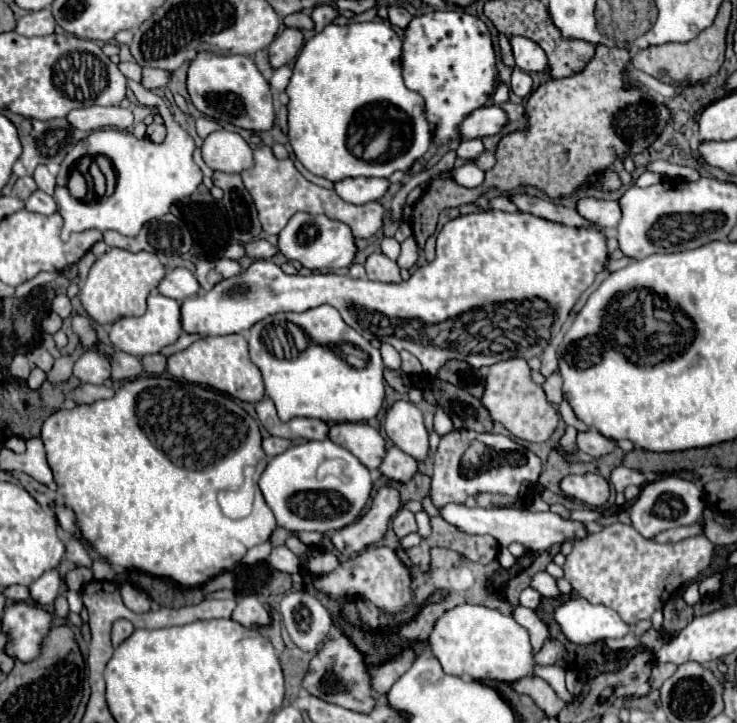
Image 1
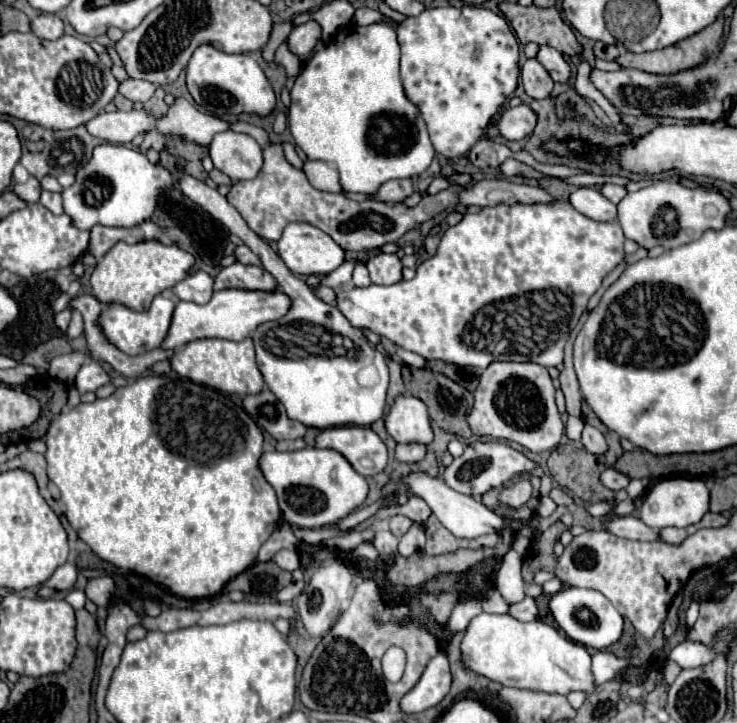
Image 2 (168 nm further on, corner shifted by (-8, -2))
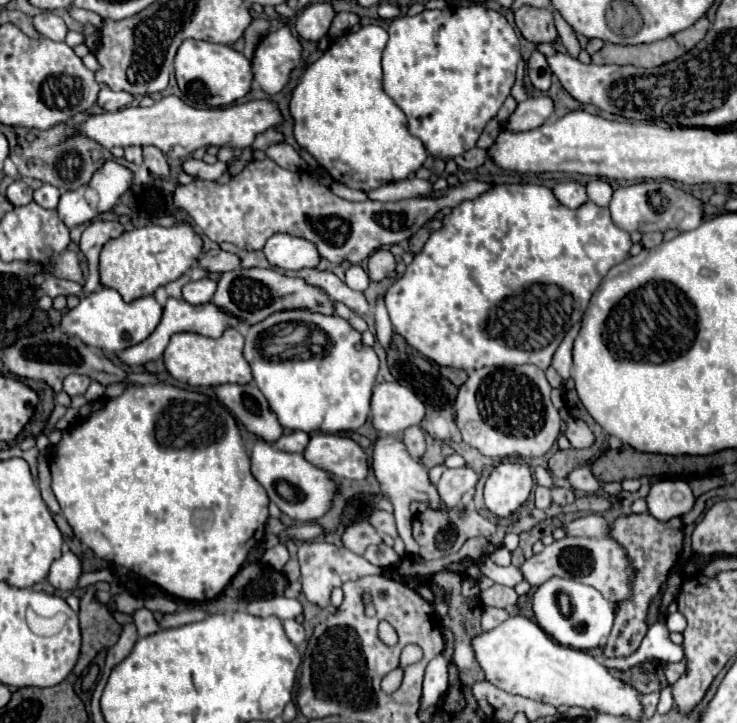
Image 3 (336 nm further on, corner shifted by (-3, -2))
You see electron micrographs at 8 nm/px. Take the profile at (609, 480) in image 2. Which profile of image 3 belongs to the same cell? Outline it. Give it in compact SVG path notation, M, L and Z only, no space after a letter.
M584 464L580 468L574 468L566 480L570 482L570 486L574 490L580 490L580 492L586 492L586 494L594 494L600 490L600 482L594 478L594 474L590 472L590 466Z

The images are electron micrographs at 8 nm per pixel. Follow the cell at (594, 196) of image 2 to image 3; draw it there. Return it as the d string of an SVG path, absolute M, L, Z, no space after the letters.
M570 180L570 182L558 182L552 188L552 192L558 198L558 202L564 204L564 206L568 206L568 208L578 208L578 206L582 206L588 200L586 188L582 184L578 184L578 182L574 182L574 180Z

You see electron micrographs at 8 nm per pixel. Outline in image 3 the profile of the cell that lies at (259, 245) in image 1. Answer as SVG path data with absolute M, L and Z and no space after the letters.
M214 248L200 258L200 268L208 270L208 272L230 272L230 270L238 268L238 262L240 262L240 258L236 254Z

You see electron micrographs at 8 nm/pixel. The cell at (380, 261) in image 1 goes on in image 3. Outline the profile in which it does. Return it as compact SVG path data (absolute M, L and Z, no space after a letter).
M388 248L376 250L368 258L368 276L374 282L380 282L382 278L386 278L386 274L390 274L394 268L396 268L396 260Z

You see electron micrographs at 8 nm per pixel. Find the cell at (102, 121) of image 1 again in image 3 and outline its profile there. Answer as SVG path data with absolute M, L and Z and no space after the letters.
M166 96L154 102L150 108L122 108L118 112L102 112L90 116L78 126L78 134L88 136L104 148L128 148L128 146L156 146L168 158L186 158L202 146L228 146L244 150L252 146L260 132L282 124L284 116L280 106L270 100L252 100L246 104L232 104L226 108L192 108L178 96Z

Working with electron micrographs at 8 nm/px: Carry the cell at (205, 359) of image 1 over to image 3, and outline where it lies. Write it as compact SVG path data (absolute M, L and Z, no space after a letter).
M228 326L220 338L206 338L192 332L178 332L172 336L166 352L164 364L172 378L186 382L190 386L220 386L220 384L248 384L252 382L252 372L242 356L244 336L238 328Z

